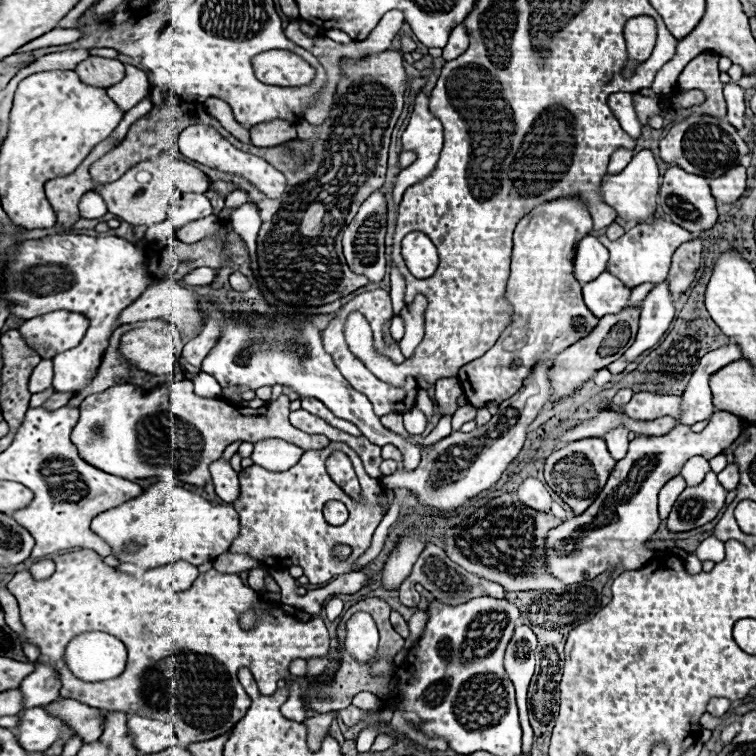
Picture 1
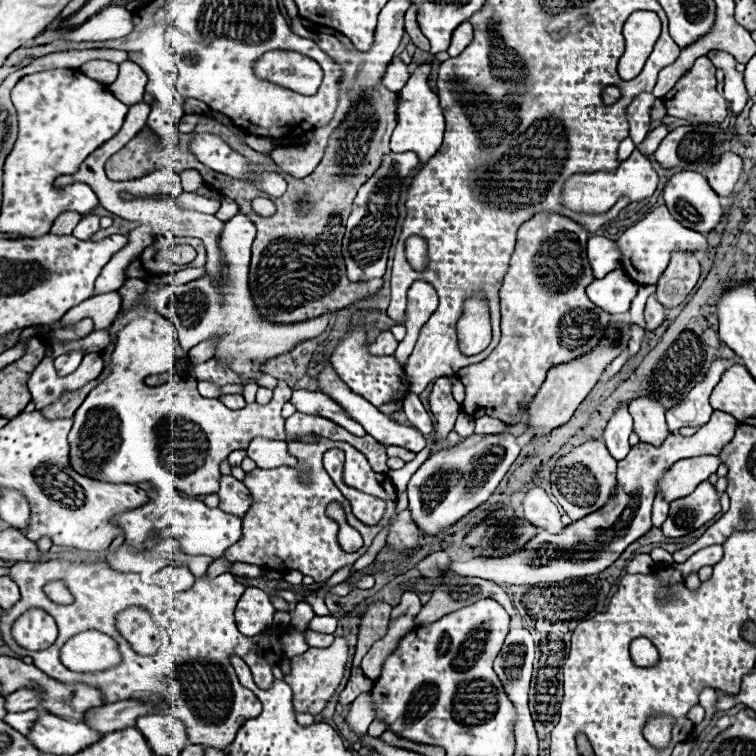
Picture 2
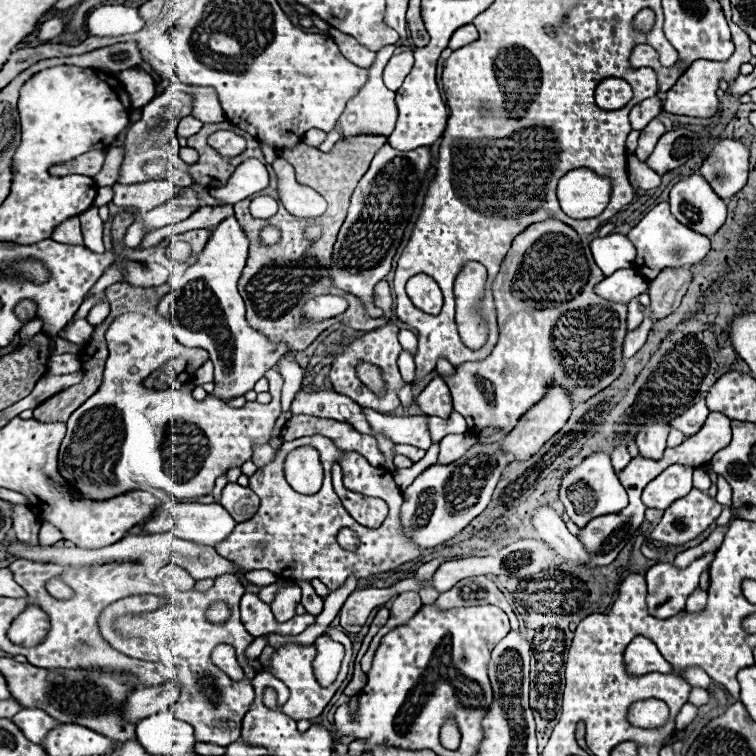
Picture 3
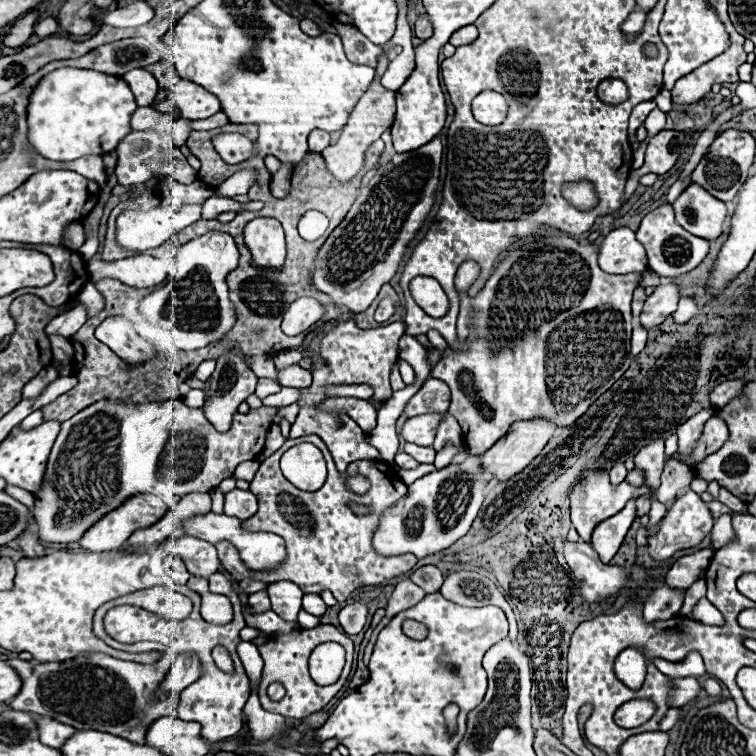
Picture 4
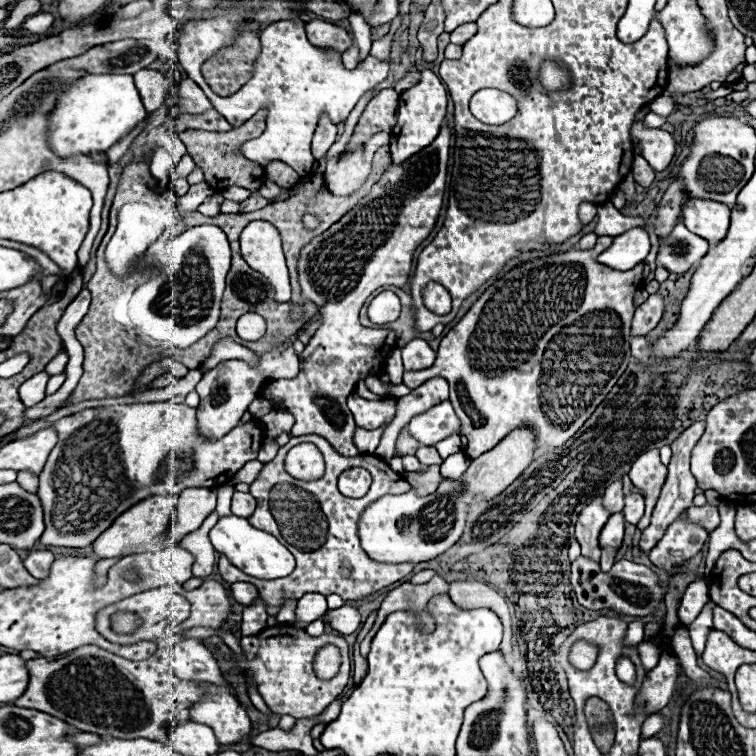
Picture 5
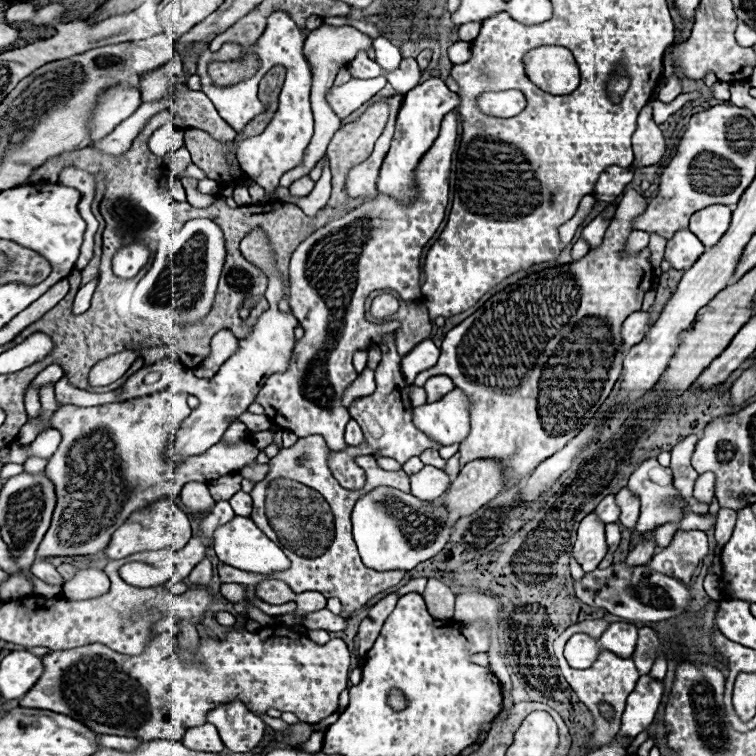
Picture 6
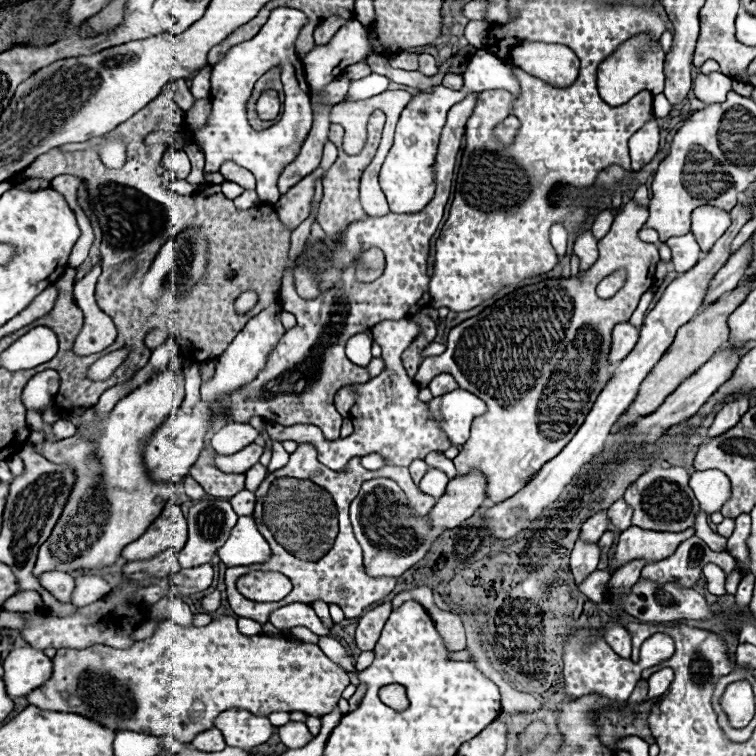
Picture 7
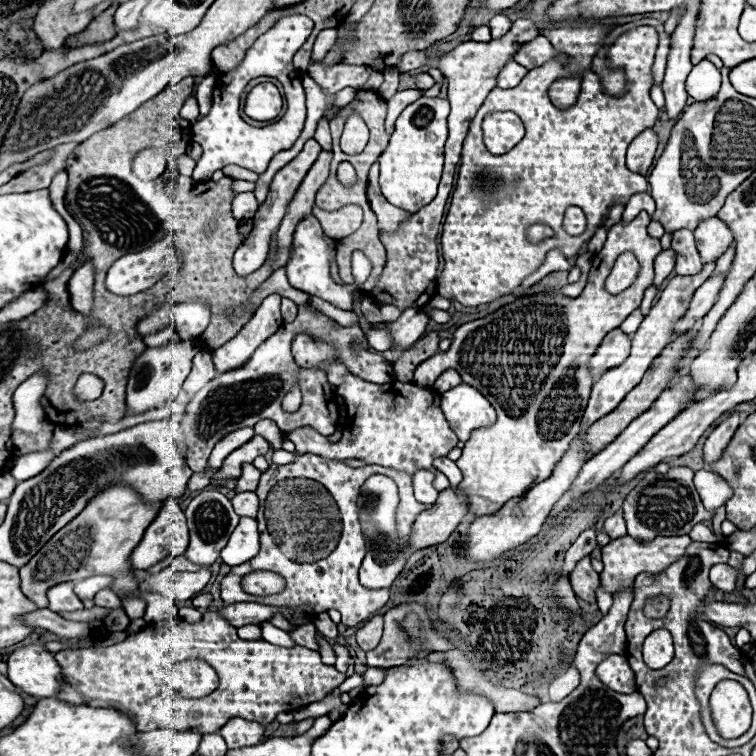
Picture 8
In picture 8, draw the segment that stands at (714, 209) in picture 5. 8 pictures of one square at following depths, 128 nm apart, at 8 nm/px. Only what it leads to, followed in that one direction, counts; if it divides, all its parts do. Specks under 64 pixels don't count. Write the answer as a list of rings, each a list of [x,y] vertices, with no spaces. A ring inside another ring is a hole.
[[[708,218],[700,222],[698,228],[694,230],[694,238],[704,262],[714,262],[734,242],[730,228],[722,220],[716,220],[716,218]]]

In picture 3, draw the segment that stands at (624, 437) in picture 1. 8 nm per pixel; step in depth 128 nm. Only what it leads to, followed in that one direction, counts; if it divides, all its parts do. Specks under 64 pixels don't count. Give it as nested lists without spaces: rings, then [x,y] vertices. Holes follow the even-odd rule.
[[[620,442],[618,448],[612,452],[612,466],[614,466],[614,472],[616,472],[616,474],[622,472],[622,470],[626,468],[628,460],[630,460],[630,454],[628,454],[628,450],[626,450],[626,444]]]

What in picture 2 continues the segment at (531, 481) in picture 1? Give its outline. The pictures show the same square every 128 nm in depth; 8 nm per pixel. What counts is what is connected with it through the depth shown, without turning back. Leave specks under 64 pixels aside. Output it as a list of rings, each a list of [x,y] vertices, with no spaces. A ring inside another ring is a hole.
[[[542,488],[528,490],[522,506],[524,506],[526,520],[530,524],[536,524],[536,528],[542,528],[546,532],[562,532],[564,530],[558,508],[550,502],[548,494]]]

